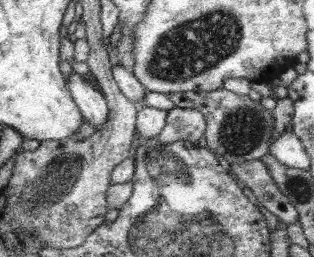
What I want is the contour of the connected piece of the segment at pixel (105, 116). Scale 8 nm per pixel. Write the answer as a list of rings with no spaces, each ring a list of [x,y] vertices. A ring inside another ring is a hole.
[[[71,72],[67,85],[71,89],[78,108],[83,112],[84,121],[93,124],[96,131],[108,124],[108,119],[111,118],[111,109],[104,97],[104,92],[98,91],[80,73]]]

